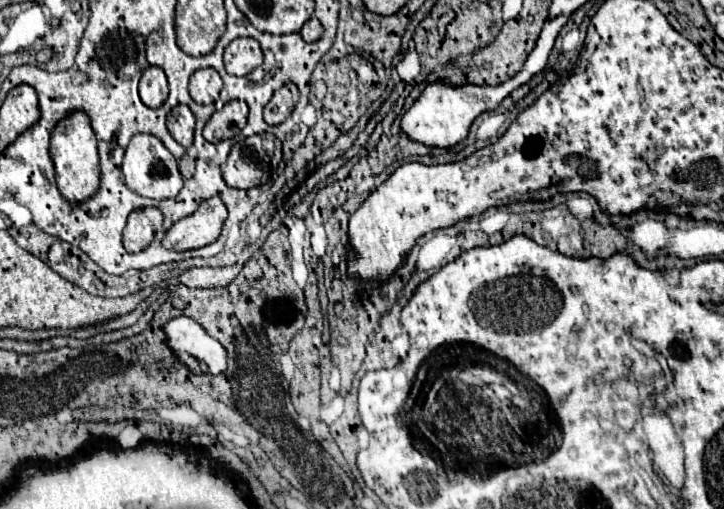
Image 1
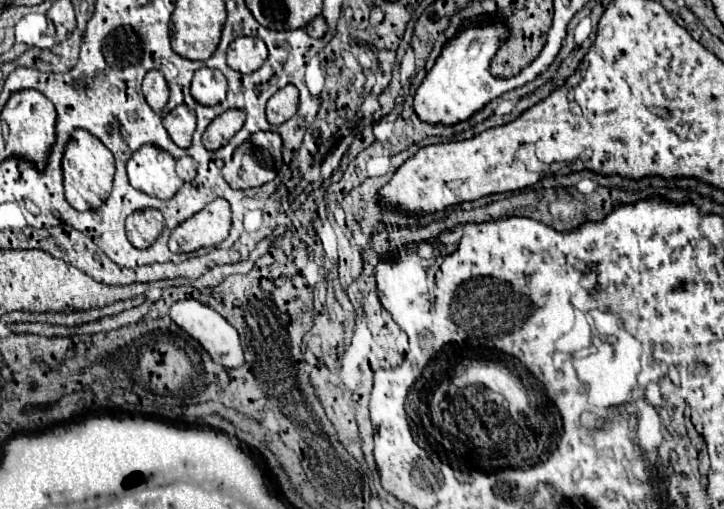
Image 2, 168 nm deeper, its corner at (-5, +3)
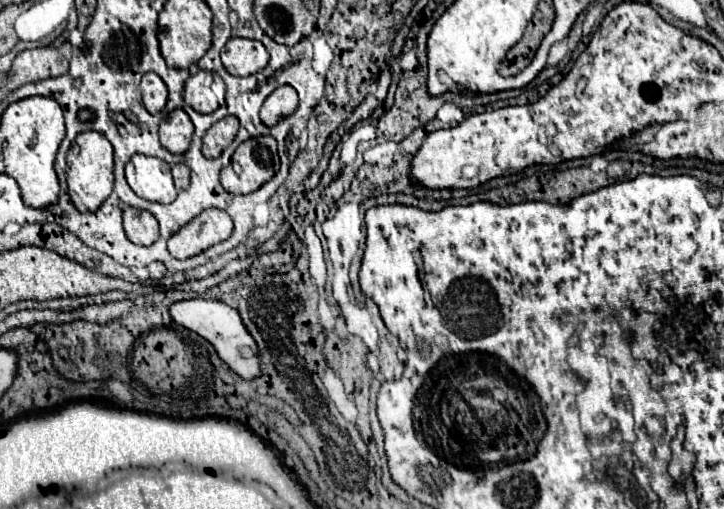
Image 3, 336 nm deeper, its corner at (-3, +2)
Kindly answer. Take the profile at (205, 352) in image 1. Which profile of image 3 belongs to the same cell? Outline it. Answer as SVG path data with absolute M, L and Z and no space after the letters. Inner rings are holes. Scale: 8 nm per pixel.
M192 298L192 300L182 300L182 302L174 302L170 306L170 316L174 318L174 322L182 324L184 328L200 334L202 338L206 338L218 352L218 356L244 380L252 380L258 378L258 374L262 374L260 370L260 362L258 362L258 346L254 342L254 338L250 338L250 332L246 330L238 310L234 310L232 306L226 306L224 302L218 300L202 300L202 298Z

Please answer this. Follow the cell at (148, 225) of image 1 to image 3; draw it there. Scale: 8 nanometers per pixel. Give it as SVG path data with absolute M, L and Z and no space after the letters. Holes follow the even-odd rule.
M138 208L124 210L124 231L128 240L138 246L150 246L160 236L156 218L150 212Z

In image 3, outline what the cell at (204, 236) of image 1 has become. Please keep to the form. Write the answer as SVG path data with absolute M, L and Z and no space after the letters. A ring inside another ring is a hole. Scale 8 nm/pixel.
M208 208L168 240L168 252L178 260L186 260L230 238L232 230L232 220L224 210Z

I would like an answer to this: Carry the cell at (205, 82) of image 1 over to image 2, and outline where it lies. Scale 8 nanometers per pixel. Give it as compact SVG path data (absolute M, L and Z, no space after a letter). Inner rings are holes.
M202 67L194 73L192 79L192 97L200 105L218 105L226 99L226 77L218 69Z

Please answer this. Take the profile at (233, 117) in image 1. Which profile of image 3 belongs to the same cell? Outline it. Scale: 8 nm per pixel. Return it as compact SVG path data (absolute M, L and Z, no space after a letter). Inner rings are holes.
M226 116L222 120L218 120L206 134L204 134L204 144L202 144L202 154L206 158L218 158L222 154L222 150L234 140L236 132L238 132L238 118L234 116Z

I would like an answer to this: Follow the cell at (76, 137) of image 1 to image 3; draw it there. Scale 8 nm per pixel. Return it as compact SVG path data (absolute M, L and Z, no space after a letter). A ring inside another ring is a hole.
M82 132L74 140L74 148L68 152L68 194L80 212L94 212L112 194L114 188L114 150L112 144L100 132Z

